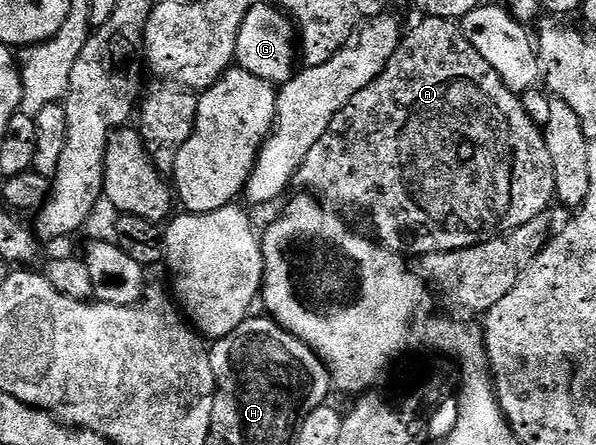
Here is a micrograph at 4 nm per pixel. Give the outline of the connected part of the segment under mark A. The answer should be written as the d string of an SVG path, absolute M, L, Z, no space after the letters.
M424 16L421 21L409 36L407 33L401 39L384 71L377 74L365 88L358 90L358 94L354 94L350 102L346 102L346 106L334 114L330 126L326 126L326 134L314 142L314 150L306 154L304 164L297 170L294 180L297 185L300 183L304 187L301 189L323 198L329 205L357 204L360 208L372 208L372 228L376 231L374 236L379 243L385 248L403 250L405 253L417 252L417 257L423 258L431 256L433 252L453 252L481 244L521 228L523 224L529 224L535 216L545 215L549 211L548 203L553 203L556 183L550 150L546 150L541 125L528 117L523 99L512 91L509 81L500 77L499 67L493 61L491 64L481 49L470 46L457 21L430 16Z

